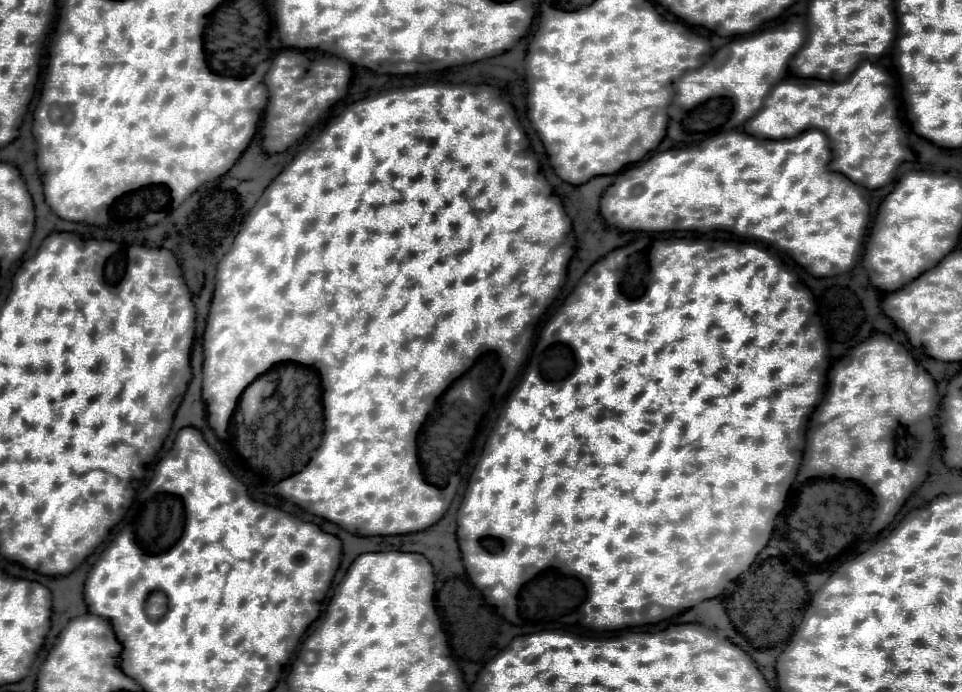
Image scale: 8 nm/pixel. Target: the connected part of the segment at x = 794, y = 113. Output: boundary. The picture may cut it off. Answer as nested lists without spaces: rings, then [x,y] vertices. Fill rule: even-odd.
[[[864,62],[856,68],[856,72],[846,78],[844,82],[820,82],[820,80],[794,80],[786,78],[782,84],[776,84],[772,92],[768,94],[764,106],[752,116],[744,126],[742,132],[762,138],[762,140],[784,140],[784,138],[794,138],[806,128],[818,128],[822,130],[832,148],[832,160],[830,168],[834,172],[844,174],[856,184],[862,184],[866,190],[876,190],[890,183],[899,165],[905,160],[914,160],[911,149],[907,146],[909,126],[904,126],[898,114],[902,112],[900,100],[894,96],[892,90],[892,76],[870,62]]]

